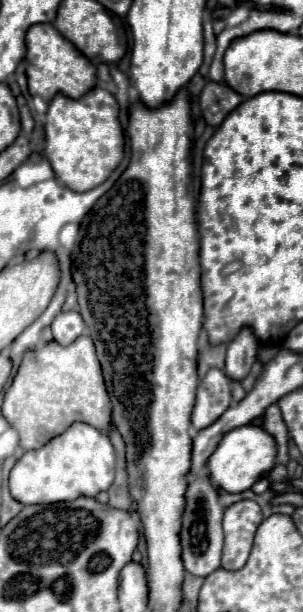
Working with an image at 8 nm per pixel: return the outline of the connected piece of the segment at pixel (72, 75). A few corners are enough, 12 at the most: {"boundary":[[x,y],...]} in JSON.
{"boundary":[[52,24],[26,34],[28,90],[50,102],[96,86],[96,66]]}

